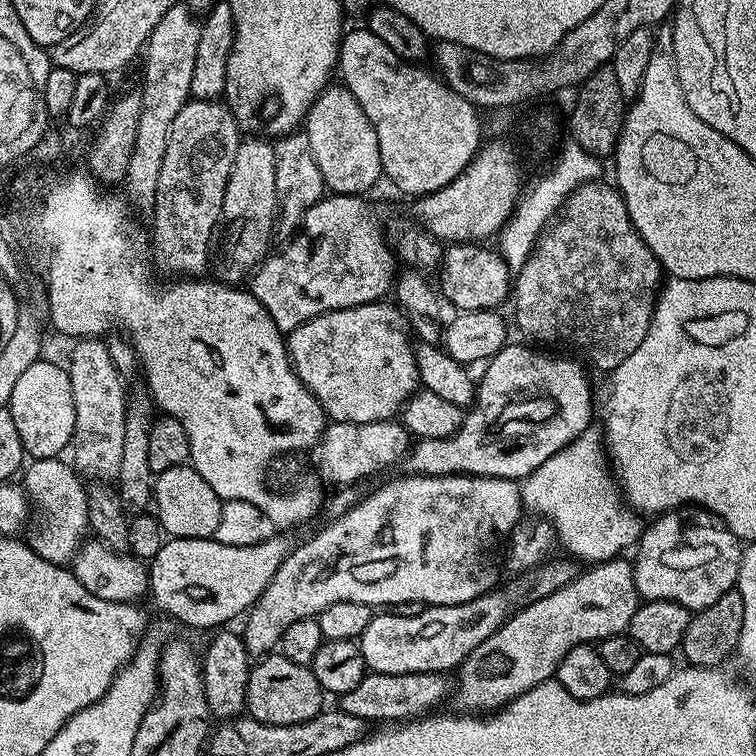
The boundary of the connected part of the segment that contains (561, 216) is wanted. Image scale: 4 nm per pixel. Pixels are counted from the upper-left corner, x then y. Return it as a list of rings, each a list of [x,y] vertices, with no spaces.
[[[604,183],[583,184],[568,195],[558,215],[540,233],[527,262],[515,273],[514,300],[516,296],[516,324],[522,335],[529,336],[524,338],[540,346],[565,344],[581,352],[589,365],[611,374],[642,346],[650,330],[662,287],[662,269],[638,234],[619,188]]]

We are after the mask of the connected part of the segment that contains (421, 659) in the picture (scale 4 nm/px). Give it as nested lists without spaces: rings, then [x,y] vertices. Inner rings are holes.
[[[545,561],[533,574],[517,577],[508,586],[500,586],[485,592],[465,604],[454,606],[425,606],[422,614],[414,617],[400,617],[394,610],[384,610],[373,615],[370,626],[362,630],[359,638],[364,666],[368,672],[382,674],[414,674],[415,672],[442,672],[445,674],[459,669],[470,653],[490,634],[494,634],[508,619],[514,606],[533,604],[539,597],[552,594],[554,590],[568,585],[578,574],[573,561]]]

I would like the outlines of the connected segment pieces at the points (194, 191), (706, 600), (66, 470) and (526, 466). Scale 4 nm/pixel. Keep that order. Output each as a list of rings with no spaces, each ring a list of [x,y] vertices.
[[[192,98],[182,106],[182,110],[178,110],[178,118],[174,118],[174,126],[170,130],[170,142],[166,142],[166,159],[162,162],[162,174],[158,178],[156,205],[150,213],[152,219],[150,256],[159,271],[161,268],[162,271],[169,272],[172,278],[196,278],[203,273],[200,271],[207,264],[209,267],[208,247],[212,244],[212,235],[215,232],[217,235],[218,225],[222,220],[226,182],[230,178],[234,154],[238,154],[241,139],[240,125],[232,117],[232,111],[228,109],[227,103],[219,99]]]
[[[661,515],[645,527],[635,549],[636,588],[644,600],[673,600],[698,613],[736,588],[742,544],[723,526],[699,528],[692,524],[687,528],[676,516]]]
[[[60,456],[32,460],[23,469],[23,476],[22,487],[27,492],[35,511],[36,508],[40,511],[36,526],[32,533],[26,536],[28,547],[33,548],[42,558],[46,558],[46,562],[67,565],[69,562],[75,561],[76,552],[80,545],[85,543],[90,532],[85,481],[75,467]]]
[[[509,342],[497,356],[487,361],[484,377],[478,380],[476,398],[463,413],[460,428],[447,438],[417,439],[411,451],[403,457],[405,473],[418,476],[489,476],[520,482],[538,470],[550,454],[558,454],[558,450],[574,442],[590,427],[593,423],[592,384],[584,373],[585,365],[575,364],[564,356],[551,356],[548,353],[551,351],[524,344]]]

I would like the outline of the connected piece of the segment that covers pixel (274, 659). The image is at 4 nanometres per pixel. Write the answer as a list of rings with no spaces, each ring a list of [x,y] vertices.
[[[279,654],[261,656],[249,667],[246,682],[247,715],[270,726],[294,726],[314,718],[325,707],[326,693],[307,664],[290,662]]]

